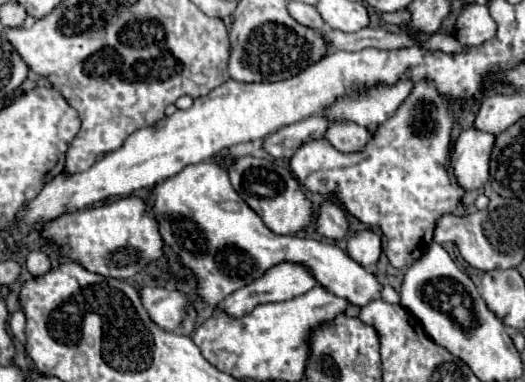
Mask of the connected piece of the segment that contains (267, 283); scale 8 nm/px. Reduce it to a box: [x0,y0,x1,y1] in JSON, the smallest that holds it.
[218,261,318,317]

